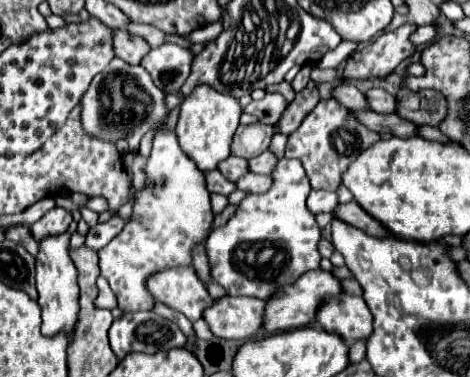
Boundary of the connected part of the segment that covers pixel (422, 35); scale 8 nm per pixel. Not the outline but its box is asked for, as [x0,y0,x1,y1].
[410,25,437,45]

